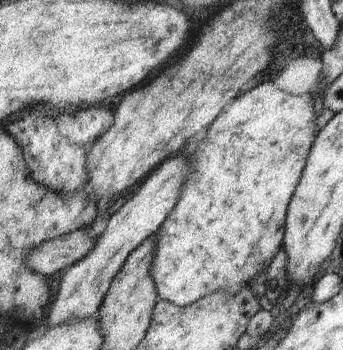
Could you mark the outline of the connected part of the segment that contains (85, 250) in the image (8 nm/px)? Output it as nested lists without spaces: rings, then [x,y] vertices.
[[[88,227],[80,228],[74,233],[47,241],[33,249],[29,255],[29,267],[44,277],[54,276],[58,272],[66,272],[97,246],[98,238],[88,234]]]

